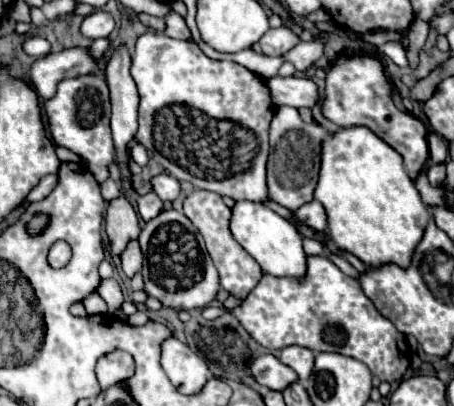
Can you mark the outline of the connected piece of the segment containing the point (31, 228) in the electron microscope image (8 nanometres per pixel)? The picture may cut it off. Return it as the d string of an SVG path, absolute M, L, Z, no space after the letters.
M35 213L31 217L31 221L27 223L27 233L29 235L41 235L47 225L49 225L49 217L45 213Z

